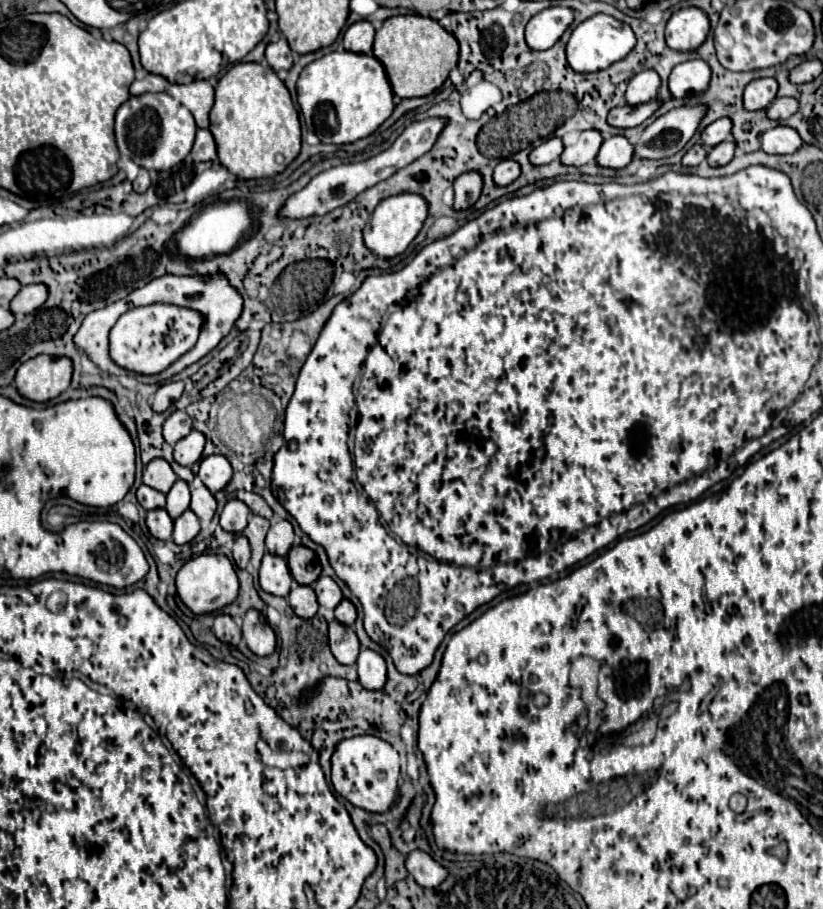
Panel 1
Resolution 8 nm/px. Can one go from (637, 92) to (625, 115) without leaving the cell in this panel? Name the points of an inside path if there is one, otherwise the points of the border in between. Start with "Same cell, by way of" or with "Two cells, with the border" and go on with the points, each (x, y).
Two cells, with the border (623, 101), (626, 104), (628, 104), (628, 106), (640, 106), (640, 104), (645, 104), (646, 102), (651, 102), (652, 100), (657, 99)

